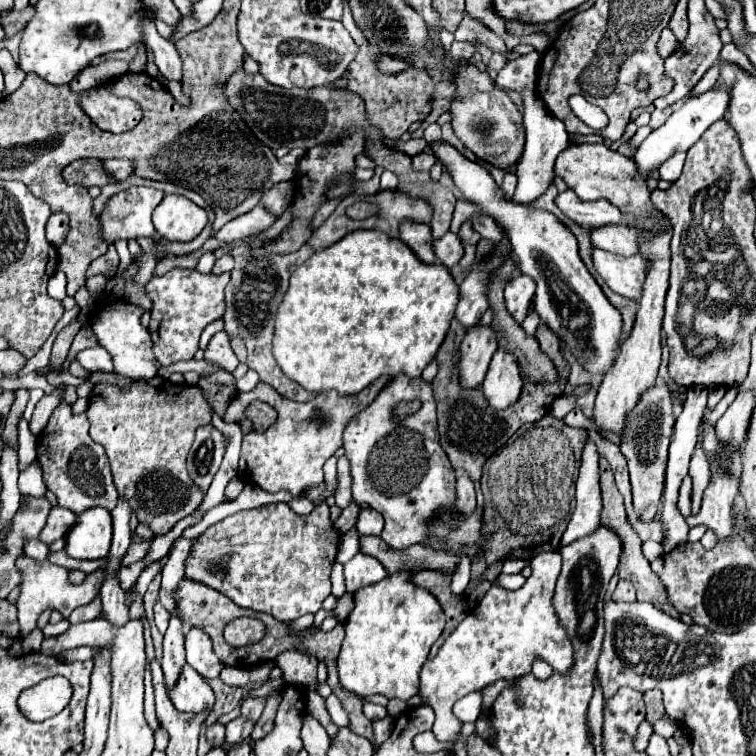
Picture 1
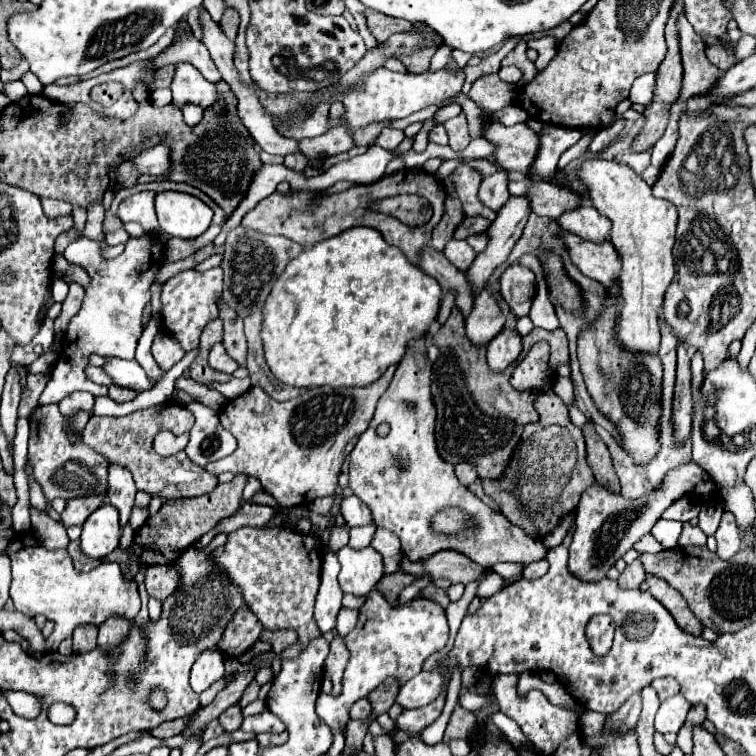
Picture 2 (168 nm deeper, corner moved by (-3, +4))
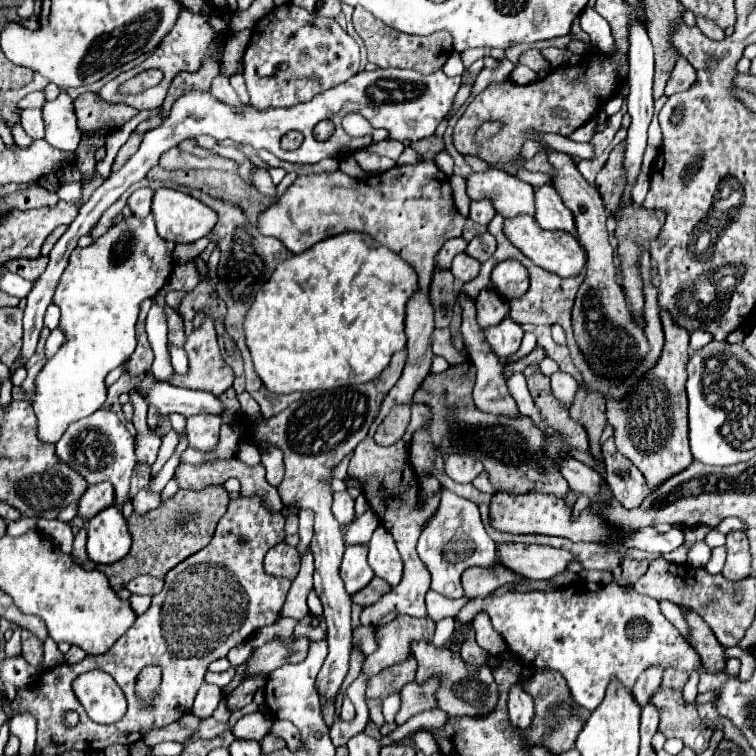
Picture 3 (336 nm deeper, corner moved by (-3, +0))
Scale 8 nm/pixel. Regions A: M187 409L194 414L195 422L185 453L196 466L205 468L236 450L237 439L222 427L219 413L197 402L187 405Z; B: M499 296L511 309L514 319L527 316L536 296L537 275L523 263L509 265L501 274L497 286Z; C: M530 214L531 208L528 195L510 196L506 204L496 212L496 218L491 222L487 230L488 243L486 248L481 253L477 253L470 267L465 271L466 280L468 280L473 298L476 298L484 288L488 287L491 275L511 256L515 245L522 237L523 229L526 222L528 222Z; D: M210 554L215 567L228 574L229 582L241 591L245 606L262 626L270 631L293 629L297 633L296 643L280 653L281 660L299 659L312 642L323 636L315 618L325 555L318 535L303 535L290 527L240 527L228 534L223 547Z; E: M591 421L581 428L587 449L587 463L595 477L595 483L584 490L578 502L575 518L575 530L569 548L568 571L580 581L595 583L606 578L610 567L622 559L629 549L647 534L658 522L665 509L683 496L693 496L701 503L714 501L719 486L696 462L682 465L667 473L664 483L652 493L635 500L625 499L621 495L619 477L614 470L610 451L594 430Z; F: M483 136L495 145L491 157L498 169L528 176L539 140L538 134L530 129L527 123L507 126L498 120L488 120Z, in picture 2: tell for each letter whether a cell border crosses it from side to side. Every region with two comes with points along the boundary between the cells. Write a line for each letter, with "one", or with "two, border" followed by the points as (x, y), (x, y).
A: one
B: one
C: one
D: one
E: two, border (595, 483), (613, 493), (620, 494)
F: one

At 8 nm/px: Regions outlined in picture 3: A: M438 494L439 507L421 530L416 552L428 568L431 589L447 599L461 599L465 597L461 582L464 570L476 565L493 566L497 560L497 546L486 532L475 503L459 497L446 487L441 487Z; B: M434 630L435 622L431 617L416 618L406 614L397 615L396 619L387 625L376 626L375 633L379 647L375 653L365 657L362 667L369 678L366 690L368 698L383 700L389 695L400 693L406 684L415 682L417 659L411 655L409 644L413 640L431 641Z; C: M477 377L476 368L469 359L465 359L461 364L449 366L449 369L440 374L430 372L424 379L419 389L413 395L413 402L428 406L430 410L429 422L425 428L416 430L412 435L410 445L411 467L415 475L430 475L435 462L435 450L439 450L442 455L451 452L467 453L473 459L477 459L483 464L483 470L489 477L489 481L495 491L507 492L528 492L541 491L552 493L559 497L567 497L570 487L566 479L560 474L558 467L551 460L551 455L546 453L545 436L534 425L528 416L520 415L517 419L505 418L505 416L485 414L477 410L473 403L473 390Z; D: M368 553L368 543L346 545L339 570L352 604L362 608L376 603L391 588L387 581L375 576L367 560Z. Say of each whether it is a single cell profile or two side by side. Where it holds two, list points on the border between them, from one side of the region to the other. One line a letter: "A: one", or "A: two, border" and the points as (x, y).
A: one
B: two, border (410, 653), (406, 658), (387, 666), (369, 678)
C: one
D: two, border (374, 575), (364, 586), (350, 595)

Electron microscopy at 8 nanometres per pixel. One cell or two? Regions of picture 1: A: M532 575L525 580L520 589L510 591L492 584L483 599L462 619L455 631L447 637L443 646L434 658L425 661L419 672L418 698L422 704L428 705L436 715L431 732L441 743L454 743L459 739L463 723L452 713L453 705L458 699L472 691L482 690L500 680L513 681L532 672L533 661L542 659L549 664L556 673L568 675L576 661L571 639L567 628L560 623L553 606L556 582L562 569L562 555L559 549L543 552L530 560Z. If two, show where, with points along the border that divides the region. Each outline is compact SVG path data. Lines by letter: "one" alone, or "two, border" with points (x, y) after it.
A: one

